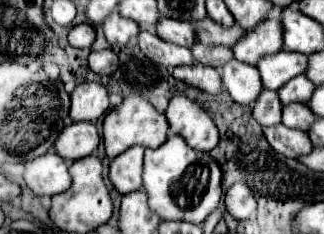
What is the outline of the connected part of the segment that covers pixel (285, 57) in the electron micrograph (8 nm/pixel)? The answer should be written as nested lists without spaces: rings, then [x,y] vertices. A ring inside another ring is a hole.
[[[280,51],[280,53],[274,53],[274,55],[262,57],[256,67],[260,71],[264,87],[278,91],[290,79],[294,79],[294,77],[298,77],[306,71],[308,55],[292,53],[292,51]]]

